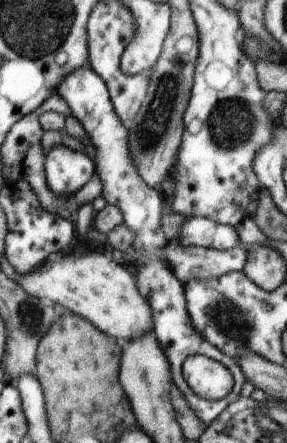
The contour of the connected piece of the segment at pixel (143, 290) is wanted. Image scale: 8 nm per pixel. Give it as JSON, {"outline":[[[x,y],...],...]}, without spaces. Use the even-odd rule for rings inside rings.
{"outline":[[[77,66],[69,74],[65,74],[59,84],[55,86],[55,96],[59,96],[71,110],[73,118],[81,124],[81,128],[87,132],[89,140],[93,142],[97,150],[97,160],[95,160],[95,172],[99,174],[103,182],[103,192],[101,198],[107,200],[109,206],[117,206],[123,214],[123,224],[131,232],[131,246],[129,246],[129,256],[121,258],[125,270],[131,274],[133,286],[137,294],[143,298],[143,302],[149,306],[151,312],[151,332],[157,336],[165,358],[169,360],[171,366],[171,380],[173,386],[177,386],[185,400],[189,402],[191,410],[197,414],[199,420],[209,424],[227,404],[235,402],[241,396],[241,386],[245,382],[243,372],[239,368],[237,360],[231,360],[229,356],[223,356],[217,348],[213,348],[209,342],[205,342],[201,336],[197,336],[191,326],[189,318],[185,312],[185,300],[183,300],[183,284],[177,280],[173,274],[173,268],[165,260],[165,248],[169,246],[165,232],[161,230],[161,214],[163,214],[163,200],[159,192],[153,192],[151,188],[145,188],[145,184],[135,176],[135,168],[131,166],[131,160],[125,150],[125,134],[127,126],[121,124],[111,108],[111,100],[107,94],[105,84],[91,72],[89,66]],[[189,356],[205,356],[209,360],[215,360],[223,364],[231,378],[233,378],[233,388],[227,392],[227,396],[219,400],[203,400],[195,396],[189,386],[183,380],[183,362]]]}

